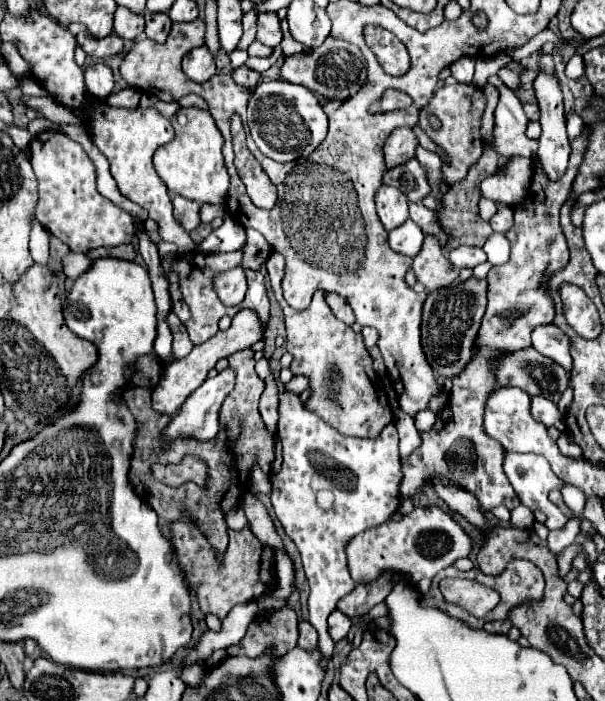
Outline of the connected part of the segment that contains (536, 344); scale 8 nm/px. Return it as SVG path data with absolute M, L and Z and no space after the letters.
M545 325L545 327L537 327L533 331L533 349L537 349L541 355L557 361L559 365L567 367L567 371L572 370L571 339L555 325Z

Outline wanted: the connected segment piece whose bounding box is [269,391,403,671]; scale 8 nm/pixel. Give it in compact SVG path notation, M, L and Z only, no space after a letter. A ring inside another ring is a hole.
M283 391L279 395L279 425L275 433L275 465L269 473L273 491L271 491L271 503L275 509L277 519L281 521L285 533L293 539L297 545L303 569L311 587L309 595L309 623L319 633L319 651L323 655L321 667L327 669L327 663L333 655L333 639L327 633L327 617L331 611L337 609L337 601L351 593L355 589L355 581L349 575L347 569L347 557L345 547L349 539L353 539L357 533L371 529L375 525L381 525L387 521L401 503L399 497L399 483L403 479L401 473L401 461L399 461L399 437L395 423L389 423L379 437L375 439L357 439L357 437L345 437L337 429L333 429L329 423L325 423L321 417L305 409L305 403L299 399L297 393Z

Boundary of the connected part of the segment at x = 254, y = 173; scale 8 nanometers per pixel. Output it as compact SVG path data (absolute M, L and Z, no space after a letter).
M239 115L231 117L231 135L233 135L233 149L235 149L235 167L237 167L241 181L247 187L251 201L257 207L271 209L277 203L277 189L269 181L263 167L257 163L257 159L247 149L245 131L243 131Z

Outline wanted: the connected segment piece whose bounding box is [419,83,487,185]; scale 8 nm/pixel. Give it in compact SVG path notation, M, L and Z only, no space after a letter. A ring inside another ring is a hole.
M457 83L457 85L443 85L435 91L429 107L421 111L419 125L425 129L425 133L441 145L451 155L451 167L443 165L443 173L447 175L447 185L457 183L467 175L471 163L475 163L483 153L483 137L481 137L481 117L485 111L487 99L481 89L477 89L473 83ZM435 111L435 117L439 117L441 127L433 129L429 123L429 113Z

